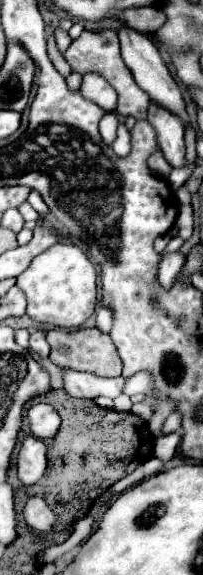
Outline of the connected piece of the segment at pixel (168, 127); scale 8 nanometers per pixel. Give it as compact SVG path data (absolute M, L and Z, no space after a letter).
M151 101L149 105L149 123L157 129L159 147L171 167L181 167L185 163L185 123L175 117L175 113L169 113L159 103Z

